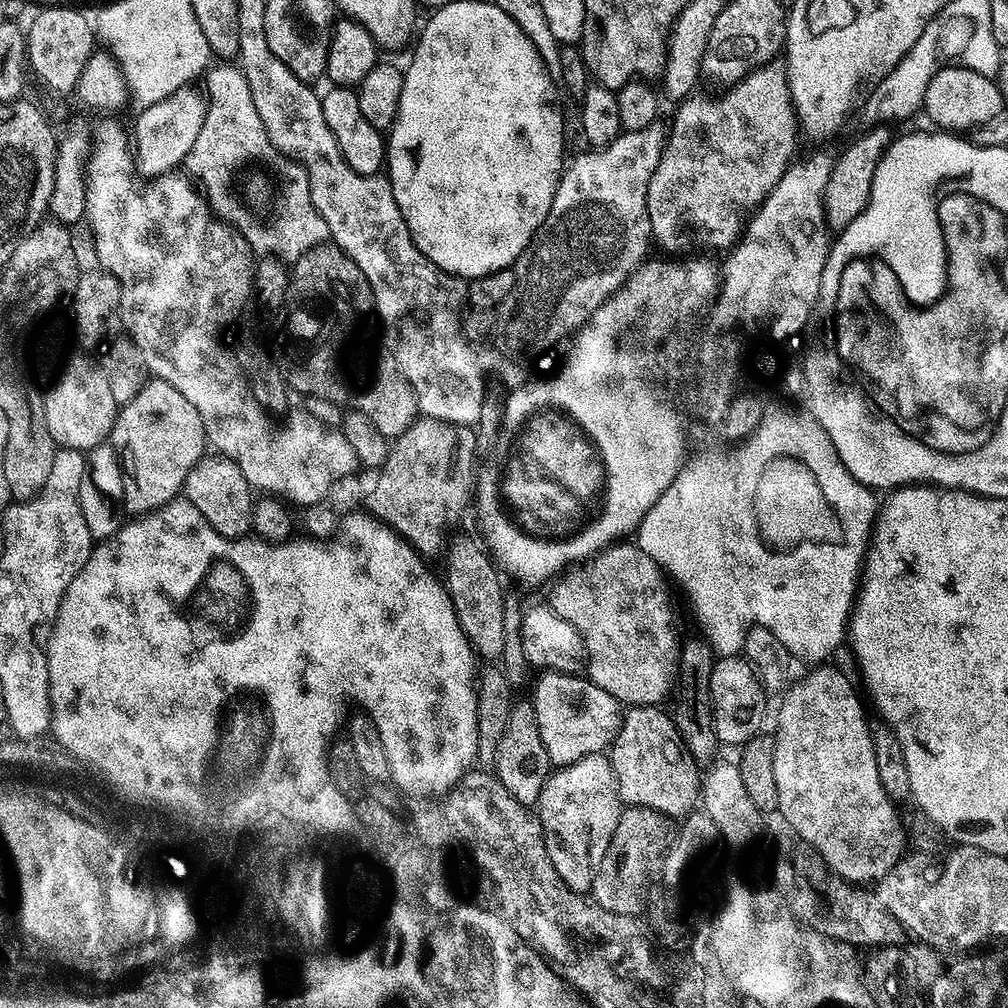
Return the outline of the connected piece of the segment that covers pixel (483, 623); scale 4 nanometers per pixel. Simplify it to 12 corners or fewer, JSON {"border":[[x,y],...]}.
{"border":[[457,535],[446,591],[477,657],[505,645],[506,589],[488,552]]}

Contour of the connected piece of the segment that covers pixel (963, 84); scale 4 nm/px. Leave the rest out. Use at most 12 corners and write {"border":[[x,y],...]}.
{"border":[[945,66],[926,86],[937,129],[964,134],[1005,111],[993,77]]}

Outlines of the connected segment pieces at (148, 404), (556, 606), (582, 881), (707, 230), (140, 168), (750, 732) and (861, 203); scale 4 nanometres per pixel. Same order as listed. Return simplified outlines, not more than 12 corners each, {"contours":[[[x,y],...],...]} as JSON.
{"contours":[[[155,378],[110,442],[132,518],[183,493],[206,455],[202,414]],[[613,542],[551,581],[587,679],[659,705],[681,645],[660,566]],[[607,755],[557,767],[538,815],[554,870],[591,893],[622,801]],[[785,61],[675,105],[646,210],[735,248],[794,159]],[[195,87],[141,107],[134,159],[141,177],[185,163],[207,106]],[[743,655],[719,657],[708,694],[721,745],[761,731],[766,693]],[[880,122],[833,161],[824,191],[831,231],[868,205],[874,171],[893,142]]]}

